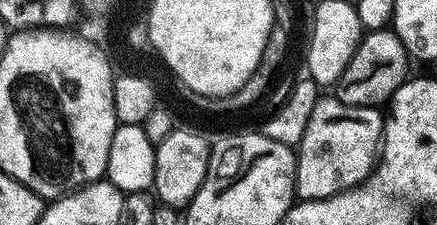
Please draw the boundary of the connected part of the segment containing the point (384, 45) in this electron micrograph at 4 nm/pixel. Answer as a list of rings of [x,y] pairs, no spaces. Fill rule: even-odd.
[[[386,27],[366,32],[362,36],[355,55],[351,55],[351,63],[347,63],[343,75],[337,81],[335,95],[349,105],[370,104],[375,107],[381,103],[379,101],[382,101],[382,103],[388,102],[396,89],[410,76],[409,61],[411,62],[410,54],[405,52],[404,43],[397,38],[397,34],[393,32],[392,28]]]

